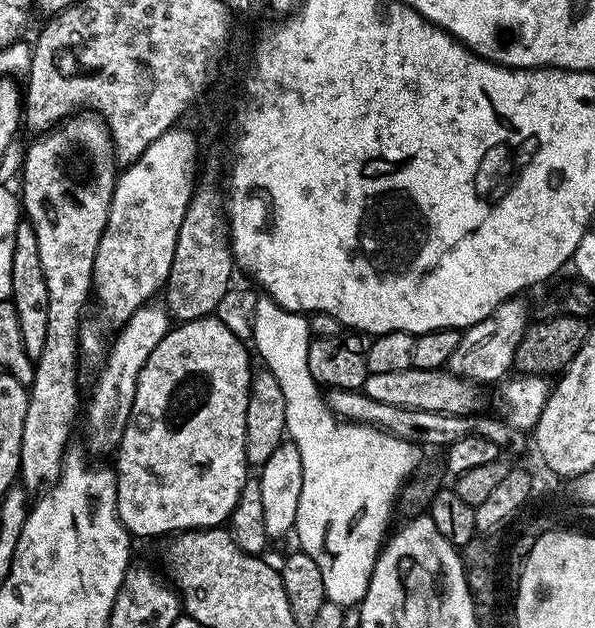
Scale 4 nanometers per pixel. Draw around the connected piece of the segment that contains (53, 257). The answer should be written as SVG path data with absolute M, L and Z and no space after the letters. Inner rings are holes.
M79 111L33 140L21 158L20 205L25 220L36 231L36 243L40 243L40 267L44 267L48 283L48 339L34 361L34 382L28 387L30 402L20 443L20 484L30 495L56 483L62 474L62 460L71 448L70 436L78 417L82 308L95 288L94 260L120 172L110 129L93 111Z

